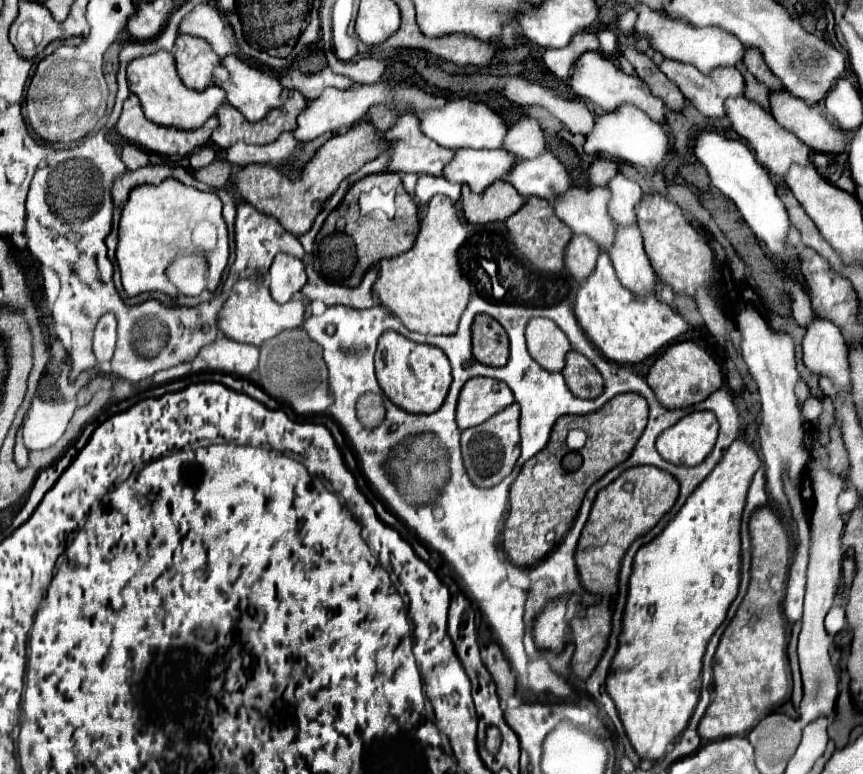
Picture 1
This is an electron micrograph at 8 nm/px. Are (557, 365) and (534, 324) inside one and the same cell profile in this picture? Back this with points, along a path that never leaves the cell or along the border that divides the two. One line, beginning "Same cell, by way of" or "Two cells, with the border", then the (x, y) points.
Same cell, by way of (549, 344)

